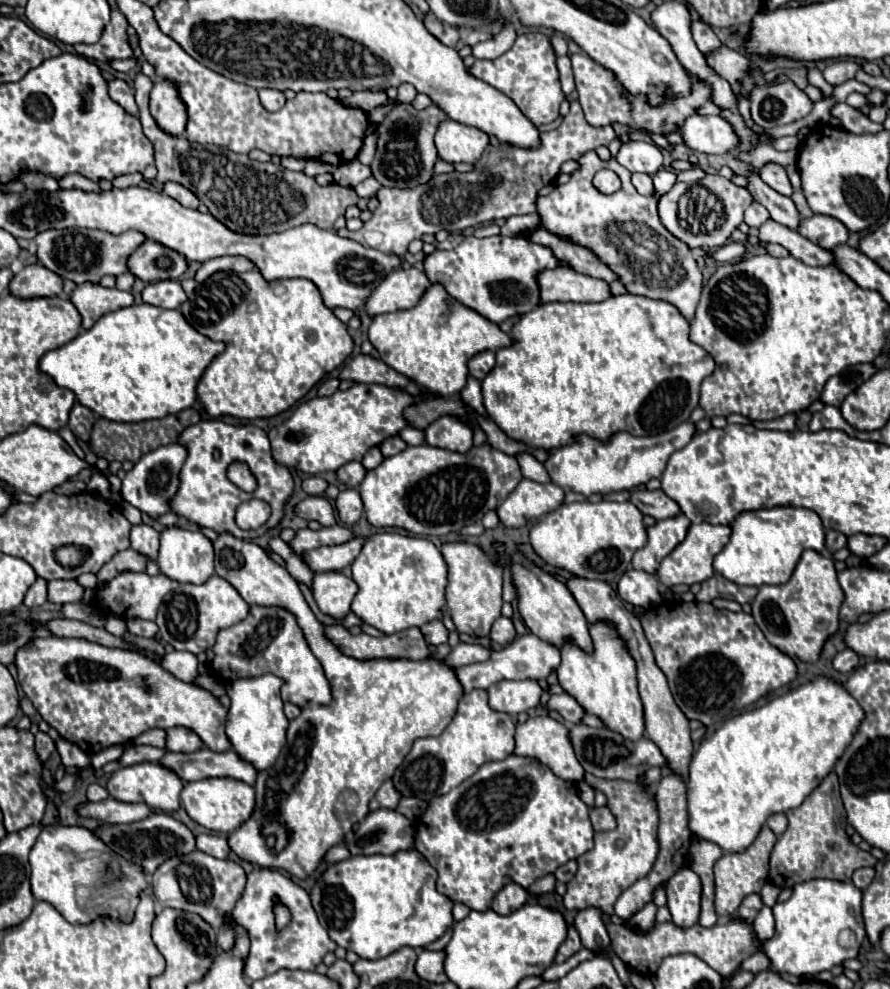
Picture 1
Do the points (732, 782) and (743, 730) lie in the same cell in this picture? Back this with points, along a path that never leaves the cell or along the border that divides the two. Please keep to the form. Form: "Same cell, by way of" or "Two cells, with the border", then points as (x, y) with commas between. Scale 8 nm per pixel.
Same cell, by way of (737, 756)

